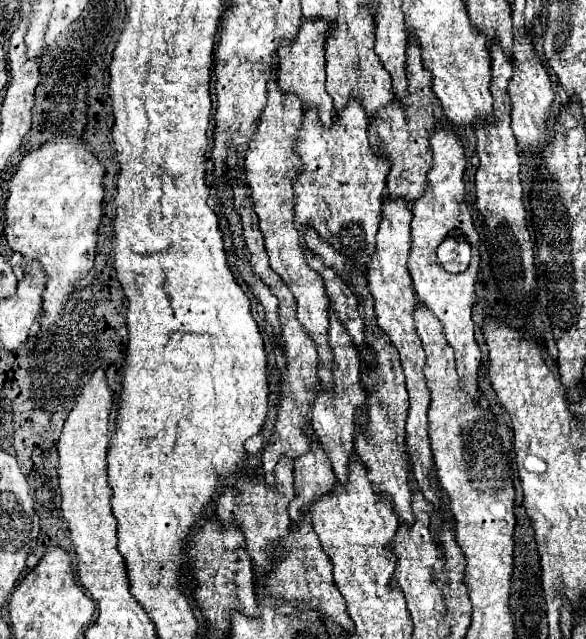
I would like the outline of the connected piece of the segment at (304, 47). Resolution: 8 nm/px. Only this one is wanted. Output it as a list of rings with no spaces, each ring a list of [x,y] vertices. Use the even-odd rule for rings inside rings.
[[[304,19],[294,41],[284,41],[278,49],[278,85],[284,93],[294,93],[302,99],[304,109],[316,107],[320,121],[332,125],[332,97],[326,91],[326,71],[324,71],[324,41],[326,23],[322,19]]]

